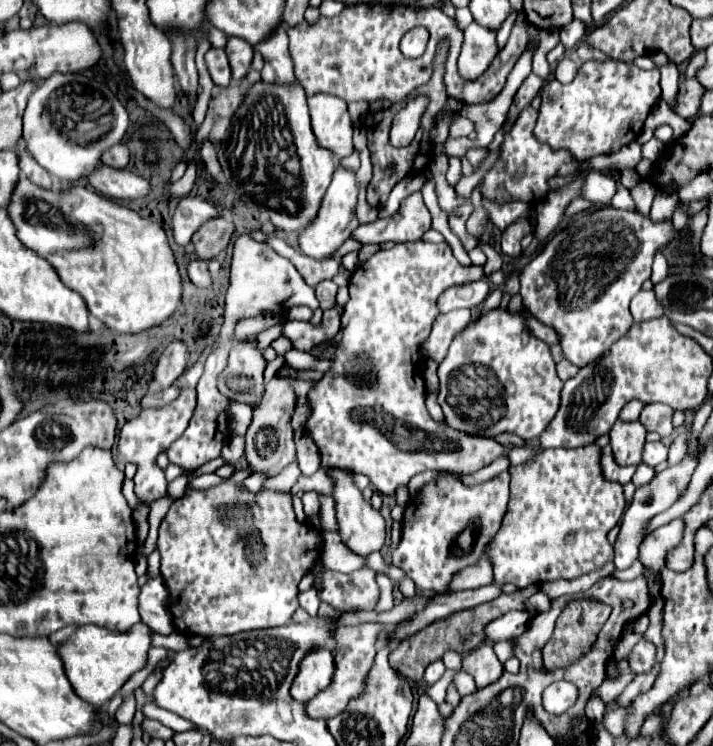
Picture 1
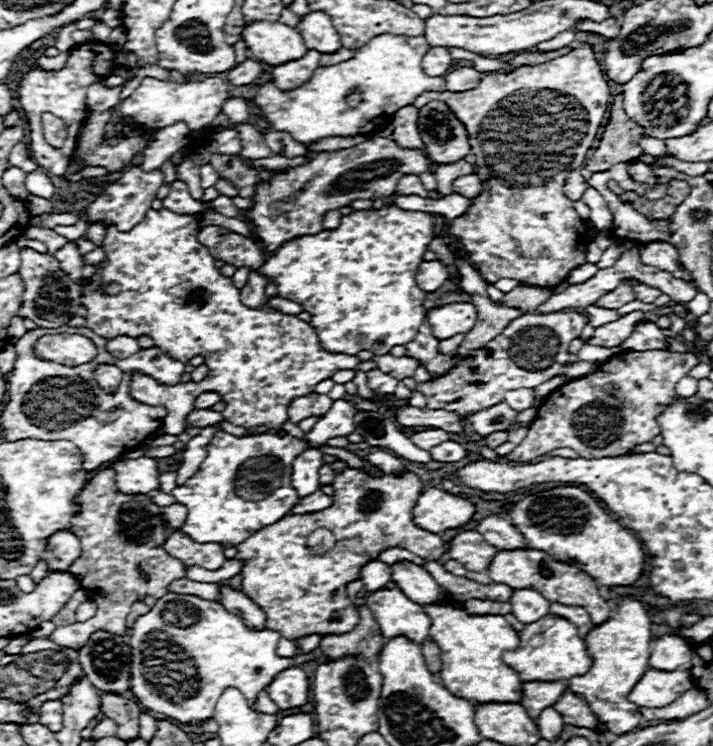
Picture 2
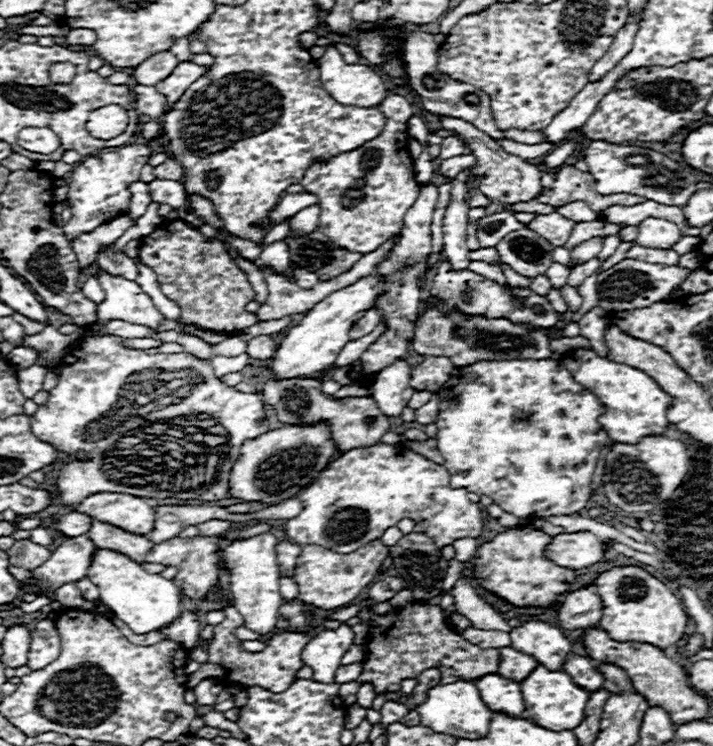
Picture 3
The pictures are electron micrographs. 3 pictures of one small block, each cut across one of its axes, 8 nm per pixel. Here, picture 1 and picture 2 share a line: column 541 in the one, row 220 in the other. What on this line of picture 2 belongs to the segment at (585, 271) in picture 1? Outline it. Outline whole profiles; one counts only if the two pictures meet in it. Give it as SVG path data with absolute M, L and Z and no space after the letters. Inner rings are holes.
M370 138L352 148L306 154L306 158L306 164L296 166L286 174L272 176L268 184L262 182L256 186L256 206L248 210L246 216L254 224L256 236L268 254L276 252L280 244L296 236L318 234L322 230L320 220L326 210L348 206L354 198L386 198L394 194L400 176L428 172L428 160L418 150L400 148L390 138Z

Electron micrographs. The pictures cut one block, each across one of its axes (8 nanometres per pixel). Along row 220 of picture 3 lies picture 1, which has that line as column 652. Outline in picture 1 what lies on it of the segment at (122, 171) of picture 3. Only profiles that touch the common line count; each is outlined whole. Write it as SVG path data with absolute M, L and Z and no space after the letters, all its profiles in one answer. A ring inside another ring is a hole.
M588 60L578 68L578 74L572 84L562 86L560 82L548 80L540 90L542 106L540 116L534 128L534 134L540 142L548 142L554 150L566 148L578 160L592 158L598 154L612 154L618 152L622 146L628 146L636 140L642 132L644 120L648 112L654 108L656 100L660 98L660 72L658 68L642 70L636 64L622 62L622 60Z

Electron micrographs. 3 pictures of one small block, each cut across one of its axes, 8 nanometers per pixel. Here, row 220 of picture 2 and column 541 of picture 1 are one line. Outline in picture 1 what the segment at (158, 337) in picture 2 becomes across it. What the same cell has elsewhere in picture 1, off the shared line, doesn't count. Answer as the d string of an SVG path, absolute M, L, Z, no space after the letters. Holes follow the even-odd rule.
M528 106L520 112L520 116L512 124L510 132L504 136L496 164L484 174L484 178L480 182L482 198L488 198L490 202L500 202L500 204L514 202L514 200L534 202L548 194L550 178L576 174L580 170L580 162L576 158L572 158L572 154L568 154L568 150L552 150L548 144L536 140L536 136L534 136L536 118L538 118L538 110L534 110L532 106Z

